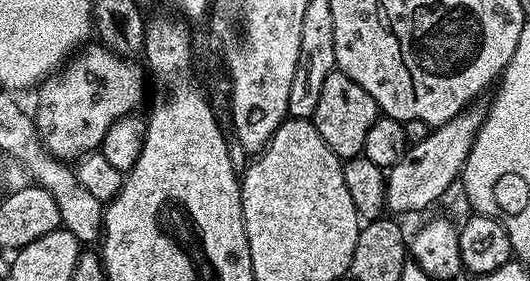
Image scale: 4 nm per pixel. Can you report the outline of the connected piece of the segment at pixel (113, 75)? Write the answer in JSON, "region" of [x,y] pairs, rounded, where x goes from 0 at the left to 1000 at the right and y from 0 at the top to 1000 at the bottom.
{"region":[[[172,153],[147,178],[109,260],[72,306],[74,363],[62,384],[62,427],[81,520],[102,559],[128,580],[158,544],[181,541],[192,520],[198,466],[221,423],[264,384],[270,274],[274,288],[274,246],[260,214],[223,203],[191,153]]]}

